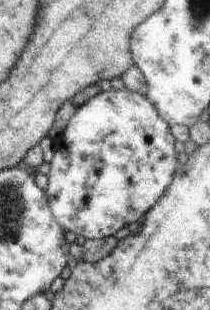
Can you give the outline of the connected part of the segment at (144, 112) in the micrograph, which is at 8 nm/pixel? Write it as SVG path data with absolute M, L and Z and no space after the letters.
M110 88L78 105L61 134L62 148L54 151L44 188L54 221L64 231L86 240L104 239L118 230L140 221L141 217L164 195L180 164L174 149L175 137L147 96Z

